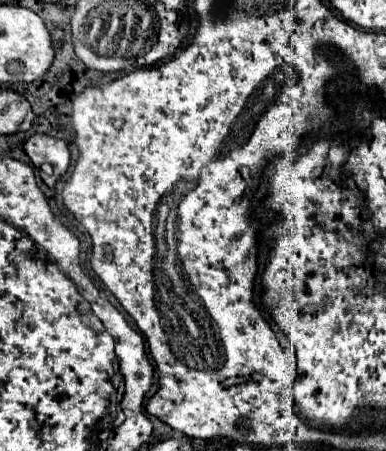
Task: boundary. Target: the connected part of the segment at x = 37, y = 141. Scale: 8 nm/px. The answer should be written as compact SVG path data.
M35 134L25 142L25 152L31 158L31 162L35 164L35 168L39 168L41 180L53 188L57 184L57 180L67 172L71 156L69 156L69 148L63 140L59 138L51 138L51 136L41 136Z

